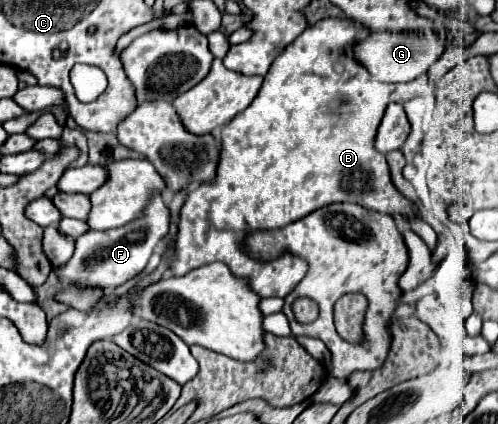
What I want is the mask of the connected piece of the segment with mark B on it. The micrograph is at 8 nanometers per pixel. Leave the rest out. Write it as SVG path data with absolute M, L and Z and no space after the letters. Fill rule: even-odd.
M322 19L308 27L272 63L252 105L222 127L218 175L214 181L194 189L182 207L174 245L176 259L170 267L172 275L180 277L190 269L222 261L236 277L248 277L256 293L264 297L286 297L306 277L308 261L292 253L282 253L272 261L250 257L244 249L244 239L250 231L282 229L332 203L356 203L364 209L386 213L390 217L420 217L414 201L406 199L394 187L386 157L374 147L374 139L386 105L428 93L428 79L422 75L412 83L376 83L376 79L360 63L344 53L344 49L358 39L358 29L360 27L348 19Z

